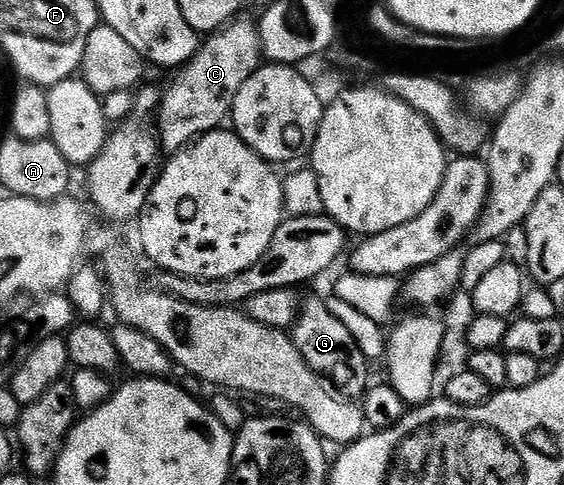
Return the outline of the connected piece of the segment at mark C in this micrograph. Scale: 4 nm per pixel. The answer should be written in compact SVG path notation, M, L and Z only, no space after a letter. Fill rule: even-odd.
M240 17L202 44L199 52L181 70L174 85L167 91L160 111L161 144L171 152L191 144L197 137L219 128L231 110L232 100L242 83L262 63L262 42L257 24ZM169 148L169 149L168 149Z

